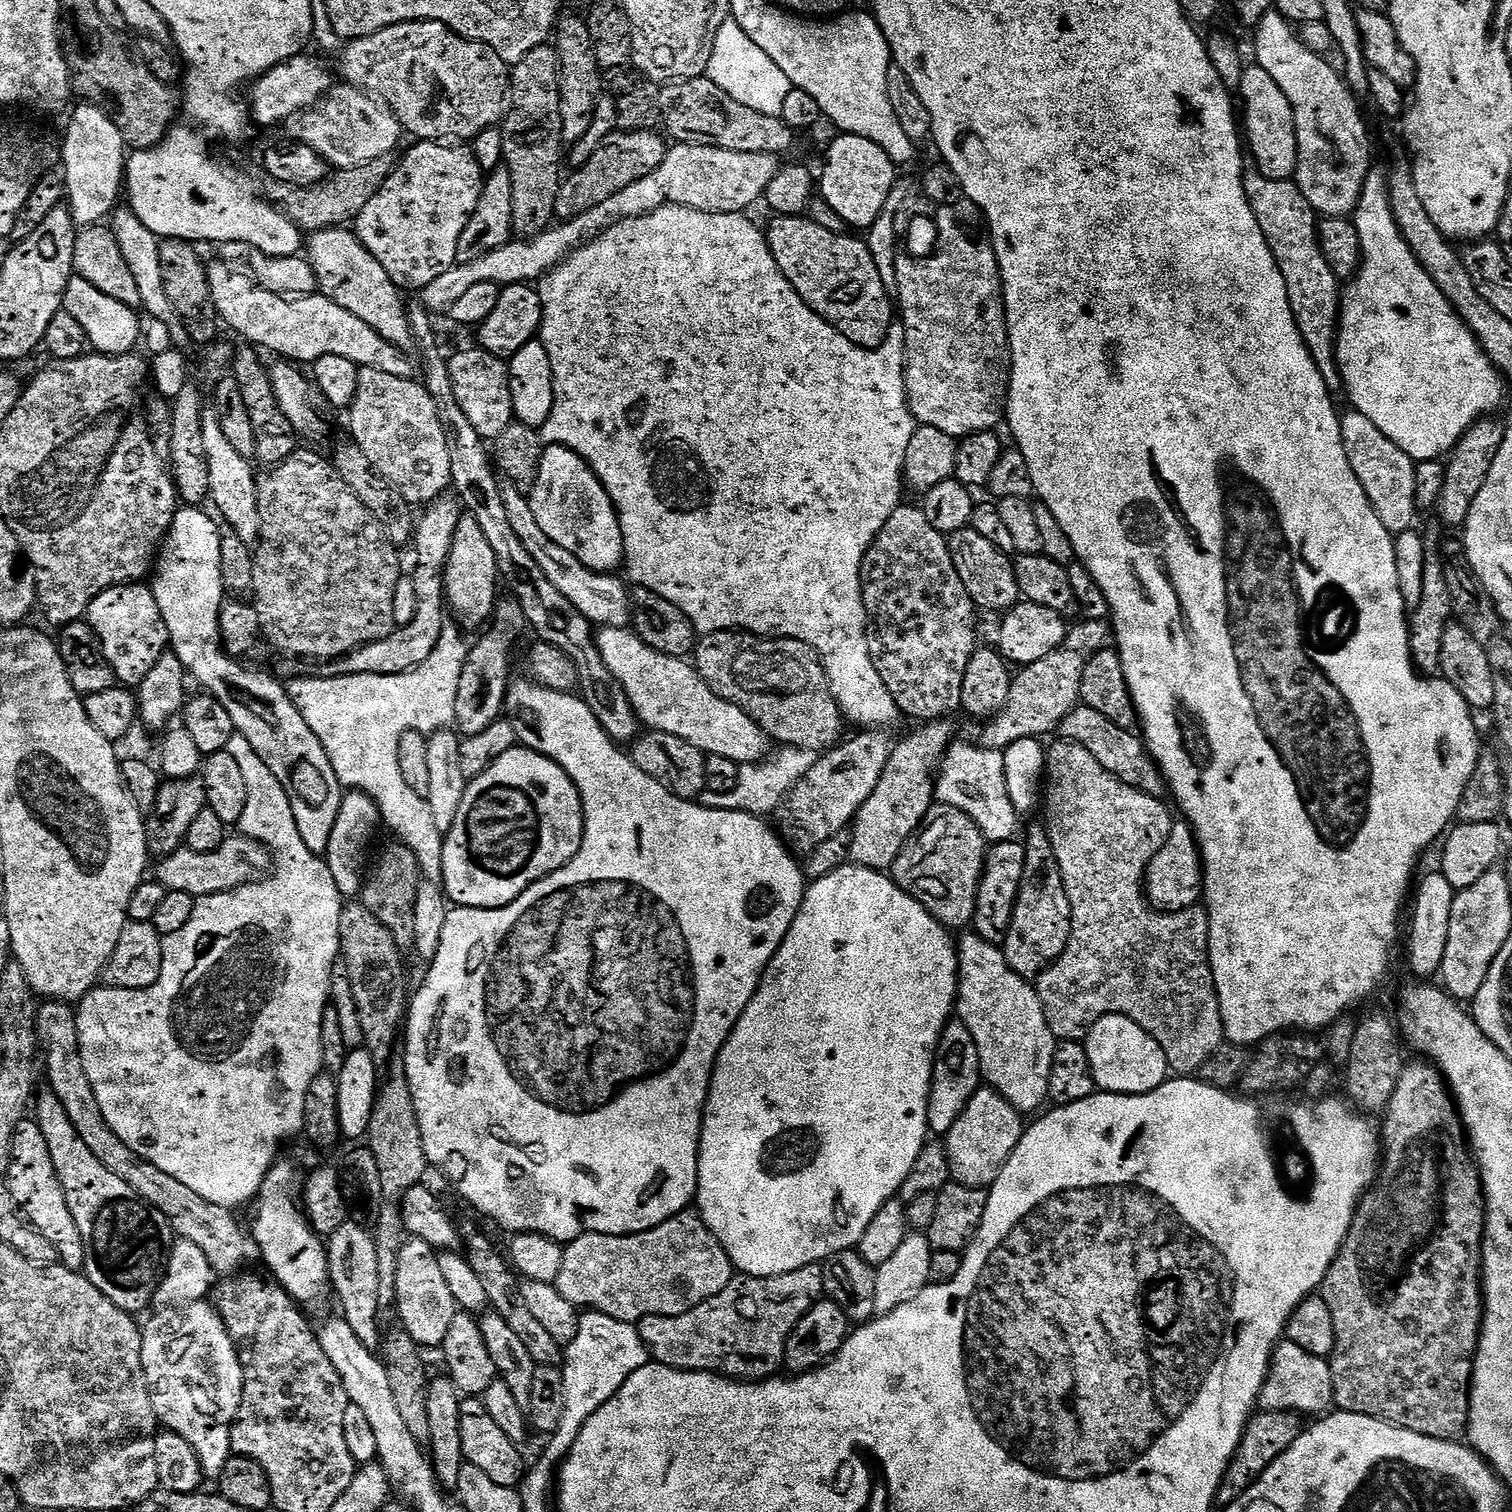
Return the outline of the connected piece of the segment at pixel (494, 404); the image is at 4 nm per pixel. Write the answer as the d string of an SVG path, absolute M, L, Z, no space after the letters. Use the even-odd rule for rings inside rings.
M479 346L464 348L453 356L449 355L447 361L450 383L454 385L454 398L458 398L458 406L462 406L470 426L478 430L478 434L485 442L495 442L498 434L502 434L506 426L514 423L515 416L512 415L518 412L518 406L510 394L507 363Z

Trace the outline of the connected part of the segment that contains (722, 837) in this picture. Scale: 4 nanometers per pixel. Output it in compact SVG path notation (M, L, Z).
M513 679L509 683L508 697L504 700L504 712L507 719L512 721L517 741L523 747L533 748L536 752L541 752L546 758L558 762L558 766L562 766L562 770L566 770L566 774L574 782L574 786L582 798L582 810L584 811L582 846L578 850L578 854L574 854L574 858L569 864L562 866L557 872L552 872L546 878L542 878L537 884L529 886L518 899L510 902L505 908L462 908L456 906L449 911L446 927L442 929L442 942L438 942L438 954L434 954L434 958L427 965L428 973L424 976L424 985L417 992L415 989L410 1000L410 1007L406 1013L406 1039L402 1044L402 1055L410 1082L410 1094L414 1098L414 1110L418 1114L418 1126L422 1130L422 1146L426 1150L428 1163L433 1169L437 1168L460 1191L460 1196L466 1203L473 1204L482 1215L489 1216L498 1227L505 1228L508 1234L533 1232L561 1242L576 1240L588 1232L597 1232L607 1236L628 1236L631 1232L645 1232L670 1218L674 1218L674 1214L685 1211L693 1203L696 1195L696 1183L698 1182L700 1131L704 1121L704 1104L708 1100L708 1088L712 1085L712 1070L716 1066L716 1059L719 1058L724 1043L728 1041L728 1036L734 1030L738 1018L746 1010L750 998L754 998L754 994L760 985L760 979L764 977L764 971L771 966L778 946L782 946L782 938L786 938L786 934L802 906L806 891L806 877L801 861L780 839L775 827L767 819L749 812L707 808L698 802L678 798L670 789L654 782L654 778L650 778L650 774L638 770L638 766L633 762L631 755L625 749L623 752L620 749L623 747L608 737L606 730L602 730L598 718L594 718L594 710L590 710L590 706L586 706L586 702L580 699L579 695L572 692L550 690L531 679L523 679Z

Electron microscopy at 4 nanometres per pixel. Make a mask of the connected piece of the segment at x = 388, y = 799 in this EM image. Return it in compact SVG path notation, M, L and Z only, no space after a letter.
M445 623L442 638L438 638L438 646L434 646L434 654L422 662L414 670L397 676L386 674L354 674L353 676L304 676L293 684L287 685L294 706L306 718L306 726L318 734L318 742L326 750L330 758L330 766L334 766L334 774L338 774L341 785L348 790L359 790L371 796L372 801L380 807L381 817L396 824L399 843L405 844L418 858L423 879L429 884L443 885L442 850L445 833L438 830L434 822L434 814L430 814L430 806L425 797L414 794L410 786L402 778L402 770L398 770L398 742L402 734L407 732L423 732L431 734L438 728L452 728L454 718L454 701L458 698L458 681L462 678L462 666L468 661L469 645L464 644L465 633L455 623Z

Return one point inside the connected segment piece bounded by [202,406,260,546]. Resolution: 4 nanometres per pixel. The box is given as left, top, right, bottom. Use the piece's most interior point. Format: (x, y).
(232, 484)

